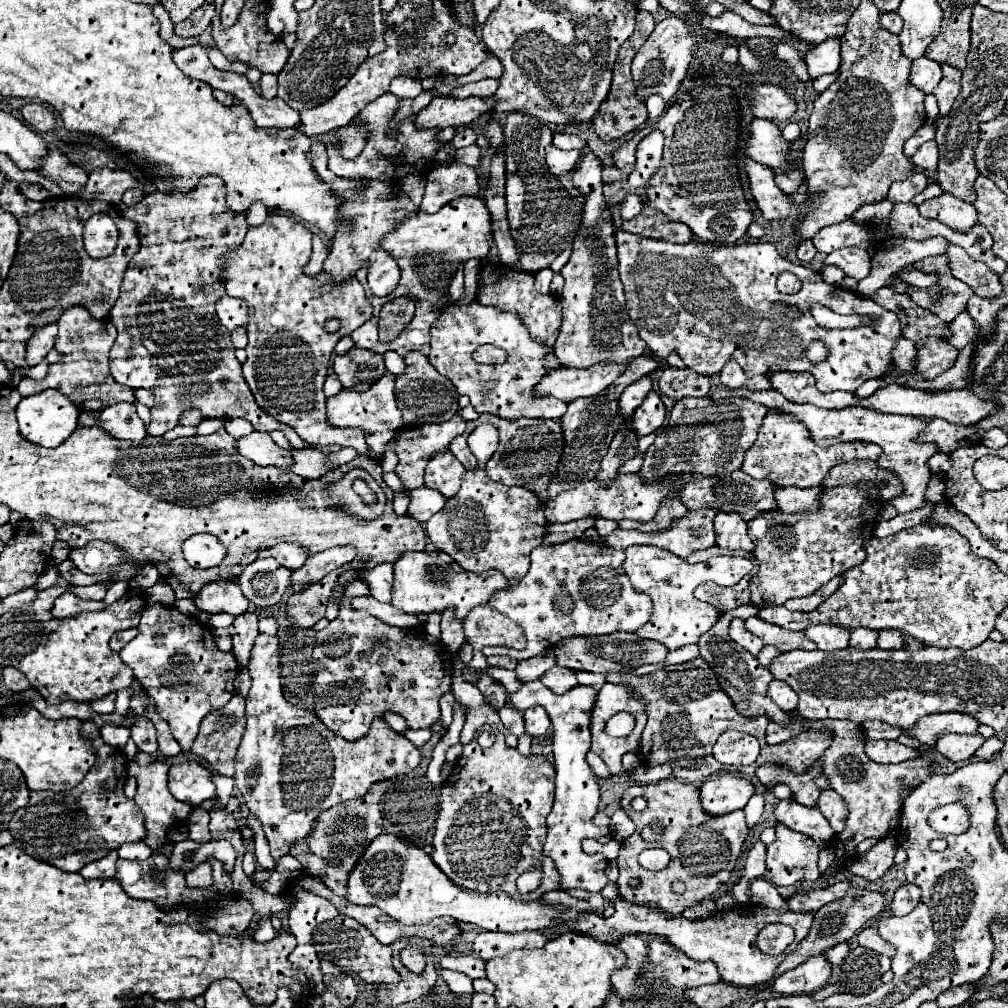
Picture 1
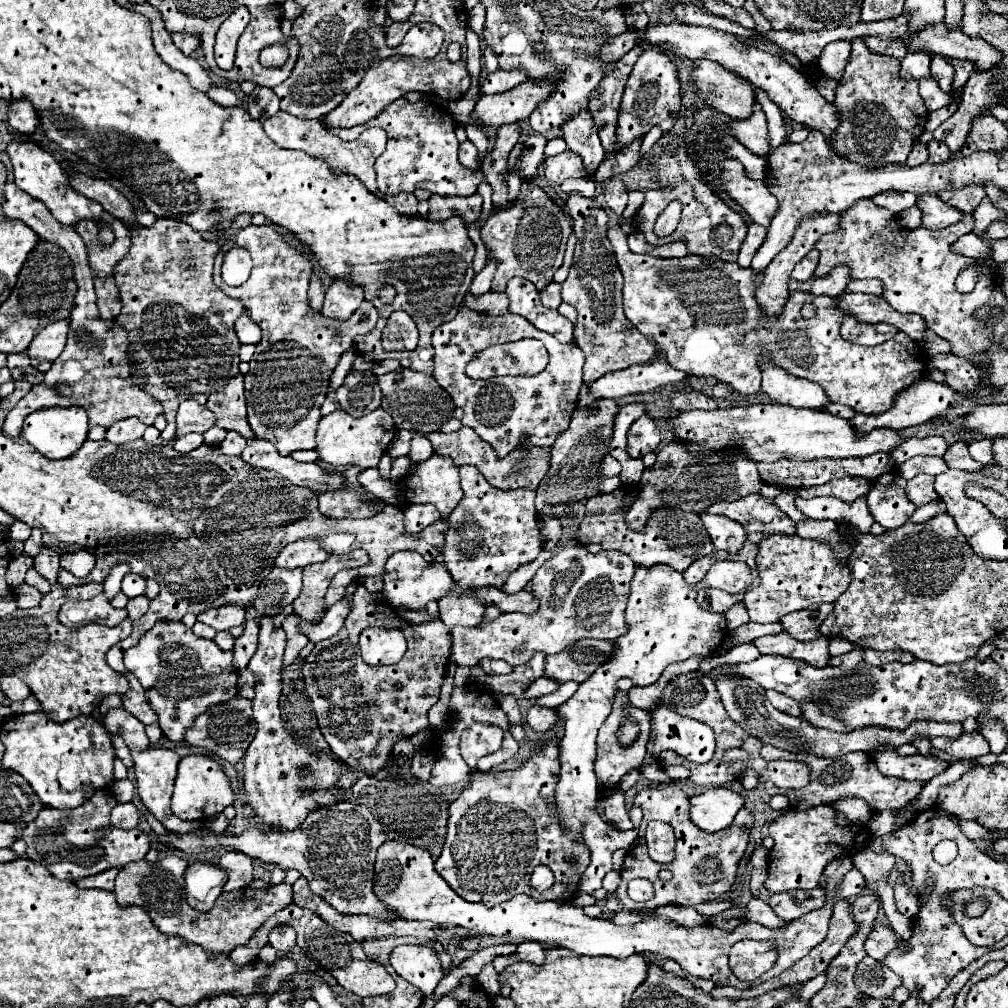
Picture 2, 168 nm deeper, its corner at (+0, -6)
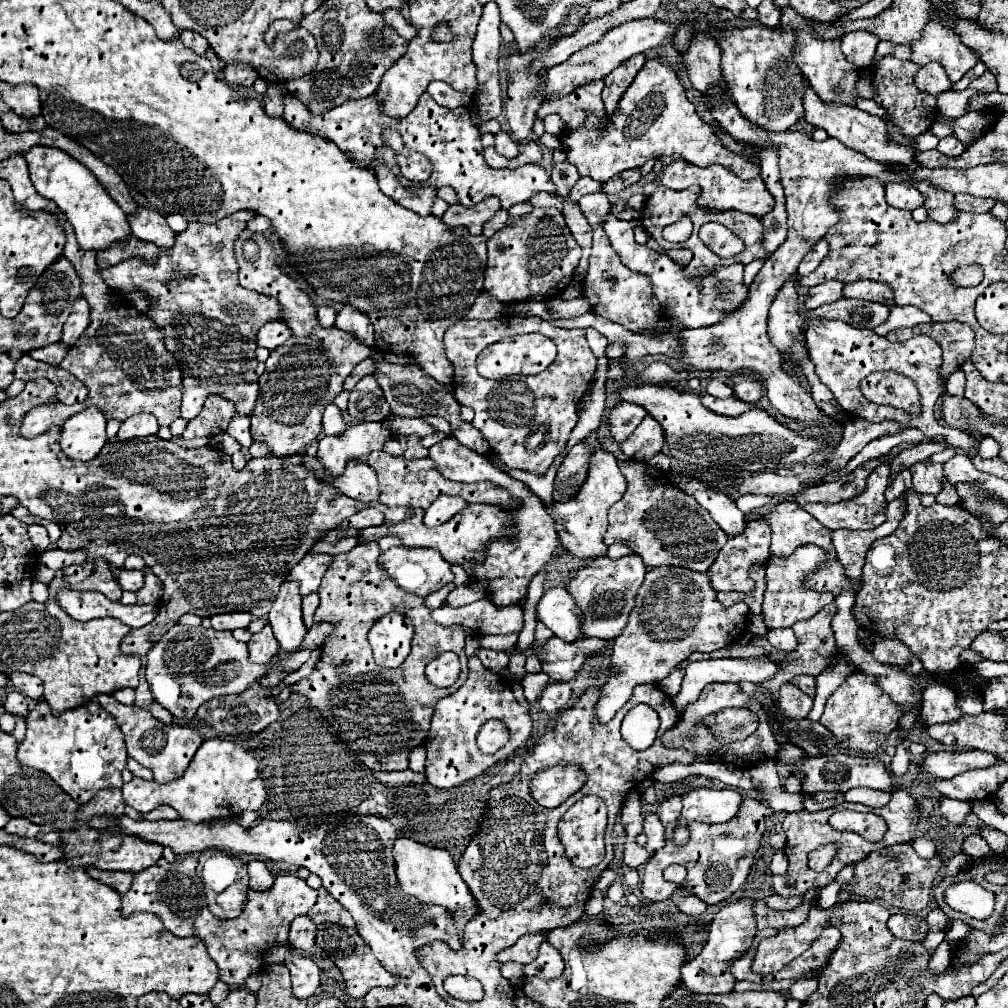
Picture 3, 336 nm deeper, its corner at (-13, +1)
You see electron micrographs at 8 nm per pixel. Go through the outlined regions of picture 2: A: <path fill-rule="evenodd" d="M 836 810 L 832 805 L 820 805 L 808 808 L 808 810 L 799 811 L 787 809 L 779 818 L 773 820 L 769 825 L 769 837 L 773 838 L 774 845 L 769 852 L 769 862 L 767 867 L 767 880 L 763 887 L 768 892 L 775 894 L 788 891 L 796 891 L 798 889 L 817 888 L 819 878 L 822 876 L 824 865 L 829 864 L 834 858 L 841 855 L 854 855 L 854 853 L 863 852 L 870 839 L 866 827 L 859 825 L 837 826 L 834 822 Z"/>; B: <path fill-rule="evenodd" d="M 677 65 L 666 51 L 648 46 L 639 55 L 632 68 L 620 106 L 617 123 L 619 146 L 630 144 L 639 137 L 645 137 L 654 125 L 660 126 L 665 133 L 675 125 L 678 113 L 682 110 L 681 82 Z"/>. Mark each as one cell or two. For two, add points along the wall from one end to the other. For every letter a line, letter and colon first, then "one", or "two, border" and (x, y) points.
A: one
B: one

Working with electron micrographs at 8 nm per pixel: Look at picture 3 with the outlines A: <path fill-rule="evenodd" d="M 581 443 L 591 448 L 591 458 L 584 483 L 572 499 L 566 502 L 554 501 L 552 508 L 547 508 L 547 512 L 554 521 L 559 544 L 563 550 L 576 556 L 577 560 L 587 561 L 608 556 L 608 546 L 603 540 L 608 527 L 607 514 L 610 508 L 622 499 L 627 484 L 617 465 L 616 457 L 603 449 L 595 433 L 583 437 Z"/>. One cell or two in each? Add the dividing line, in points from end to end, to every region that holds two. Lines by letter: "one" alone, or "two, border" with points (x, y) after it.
A: one

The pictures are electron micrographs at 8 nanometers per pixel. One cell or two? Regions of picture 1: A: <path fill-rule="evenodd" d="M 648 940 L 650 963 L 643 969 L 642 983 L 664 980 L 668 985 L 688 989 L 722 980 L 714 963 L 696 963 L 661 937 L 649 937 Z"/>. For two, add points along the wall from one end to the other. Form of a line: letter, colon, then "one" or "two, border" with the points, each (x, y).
A: one

